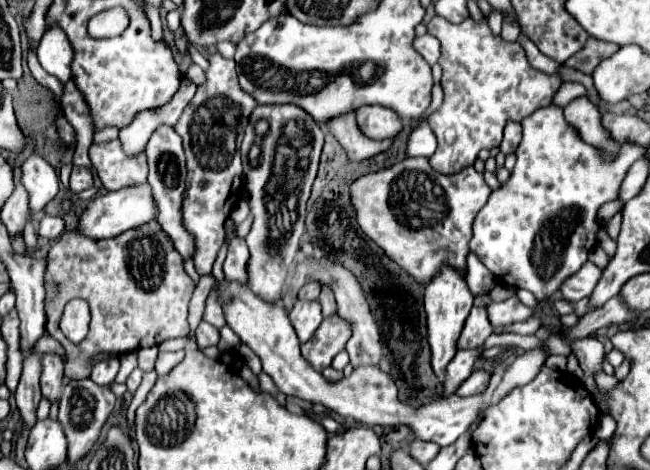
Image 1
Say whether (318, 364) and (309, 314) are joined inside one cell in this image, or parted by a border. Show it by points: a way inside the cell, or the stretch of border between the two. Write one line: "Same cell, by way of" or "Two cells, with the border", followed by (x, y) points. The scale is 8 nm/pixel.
Two cells, with the border (301, 343), (309, 341), (314, 336), (314, 333), (318, 330), (318, 327), (320, 327), (320, 325), (322, 324), (323, 318)

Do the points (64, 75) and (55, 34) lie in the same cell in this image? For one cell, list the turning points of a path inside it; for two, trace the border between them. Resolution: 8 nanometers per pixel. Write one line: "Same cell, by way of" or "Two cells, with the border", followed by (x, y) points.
Same cell, by way of (63, 74)

